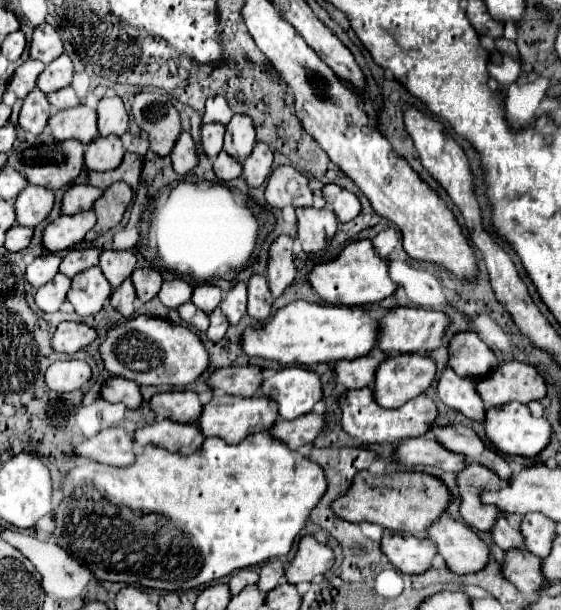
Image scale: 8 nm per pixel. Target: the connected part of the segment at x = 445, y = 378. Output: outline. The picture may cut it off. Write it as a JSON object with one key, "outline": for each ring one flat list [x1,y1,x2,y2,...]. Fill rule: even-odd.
{"outline":[[451,366,441,370,439,382,437,382,437,398,445,406,457,412,463,412,471,420,481,422,485,416,485,406,475,390,475,382,471,382,471,378,457,376,451,370]]}

